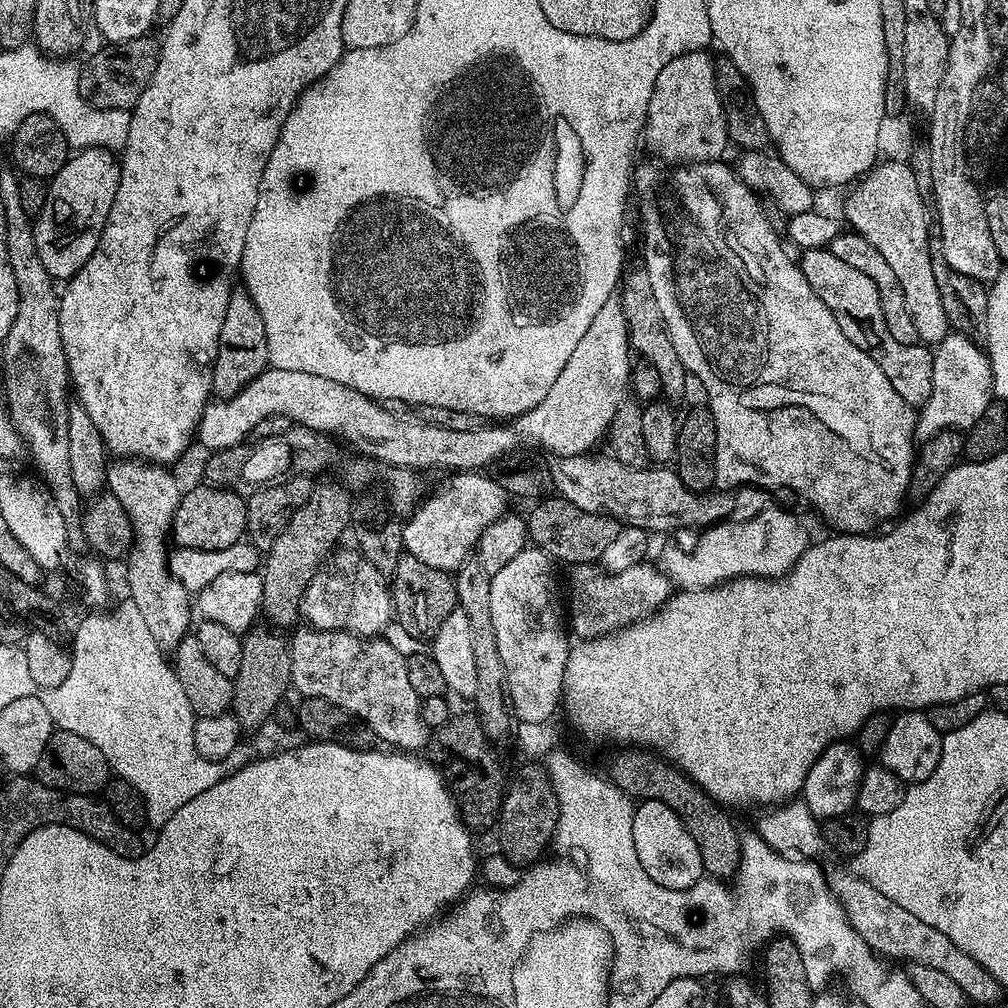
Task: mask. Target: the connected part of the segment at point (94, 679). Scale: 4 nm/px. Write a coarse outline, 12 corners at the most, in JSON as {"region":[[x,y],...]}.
{"region":[[131,602],[92,616],[52,723],[94,742],[163,828],[257,759],[197,715]]}

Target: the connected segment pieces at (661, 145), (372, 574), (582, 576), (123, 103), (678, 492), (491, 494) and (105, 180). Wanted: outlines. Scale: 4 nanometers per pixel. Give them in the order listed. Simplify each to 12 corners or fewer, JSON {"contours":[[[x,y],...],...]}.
{"contours":[[[717,61],[666,62],[643,143],[672,162],[730,148]],[[355,547],[333,551],[302,601],[321,632],[379,637],[389,581]],[[650,563],[571,569],[571,631],[611,636],[665,607],[673,581]],[[151,35],[104,46],[80,68],[100,110],[131,110],[153,78]],[[605,454],[552,456],[554,488],[578,510],[649,533],[703,530],[736,508],[692,492],[668,466]],[[457,472],[403,525],[404,550],[459,571],[509,511],[499,479]],[[110,148],[73,151],[35,217],[57,282],[94,254],[118,194]]]}

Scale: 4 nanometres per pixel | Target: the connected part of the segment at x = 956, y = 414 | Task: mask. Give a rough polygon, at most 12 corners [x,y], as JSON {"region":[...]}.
{"region":[[952,330],[932,353],[921,441],[972,428],[993,403],[988,353]]}

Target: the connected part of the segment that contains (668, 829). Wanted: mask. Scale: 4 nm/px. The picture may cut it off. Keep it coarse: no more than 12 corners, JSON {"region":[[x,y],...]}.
{"region":[[657,800],[634,814],[642,870],[670,890],[705,875],[698,842]]}

